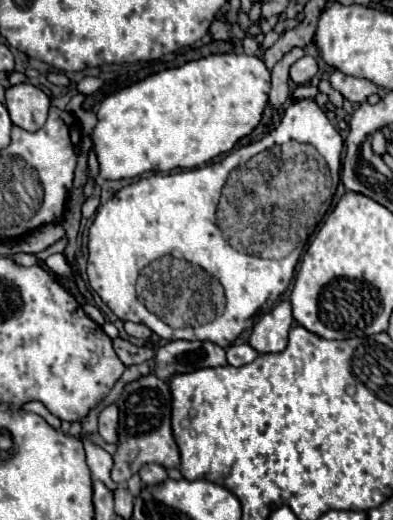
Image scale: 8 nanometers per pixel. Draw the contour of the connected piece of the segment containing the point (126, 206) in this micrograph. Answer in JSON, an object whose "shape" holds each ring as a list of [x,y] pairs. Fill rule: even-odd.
{"shape":[[[313,99],[295,101],[285,109],[281,125],[273,129],[269,135],[265,135],[261,141],[239,147],[231,151],[227,157],[203,169],[182,170],[171,175],[150,173],[139,179],[137,183],[123,187],[119,193],[115,193],[113,199],[101,205],[93,225],[89,227],[89,261],[87,261],[89,285],[97,291],[97,295],[121,321],[143,323],[165,341],[197,339],[197,341],[211,341],[227,349],[245,331],[245,323],[253,319],[257,311],[263,311],[265,307],[271,307],[279,301],[279,297],[283,295],[283,291],[289,287],[294,277],[301,247],[297,247],[289,257],[283,257],[279,261],[261,259],[235,251],[223,239],[215,223],[217,201],[231,169],[235,169],[241,163],[247,163],[253,155],[269,149],[271,145],[281,145],[291,139],[299,143],[309,143],[323,155],[323,159],[331,169],[334,185],[332,191],[335,193],[340,182],[343,139],[335,129],[335,125],[327,119],[327,115],[319,109],[319,105]],[[163,255],[173,255],[193,265],[199,265],[205,271],[211,271],[211,275],[215,275],[219,283],[223,283],[223,289],[227,291],[227,307],[219,319],[215,319],[213,323],[205,323],[197,329],[193,327],[171,329],[137,301],[135,283],[139,271],[147,267],[147,263]]]}

